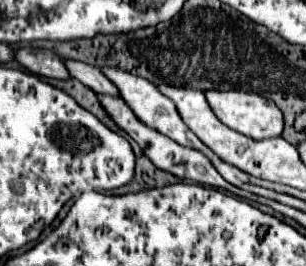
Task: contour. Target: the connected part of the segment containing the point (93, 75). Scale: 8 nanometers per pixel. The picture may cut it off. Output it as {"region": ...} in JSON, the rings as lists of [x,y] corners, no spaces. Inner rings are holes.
{"region":[[[63,57],[63,65],[69,69],[71,79],[81,81],[83,85],[87,85],[89,89],[93,89],[95,93],[109,93],[109,95],[119,95],[117,89],[113,89],[113,85],[109,85],[109,79],[103,77],[103,73],[99,71],[99,67],[75,61],[75,59],[67,59]]]}

